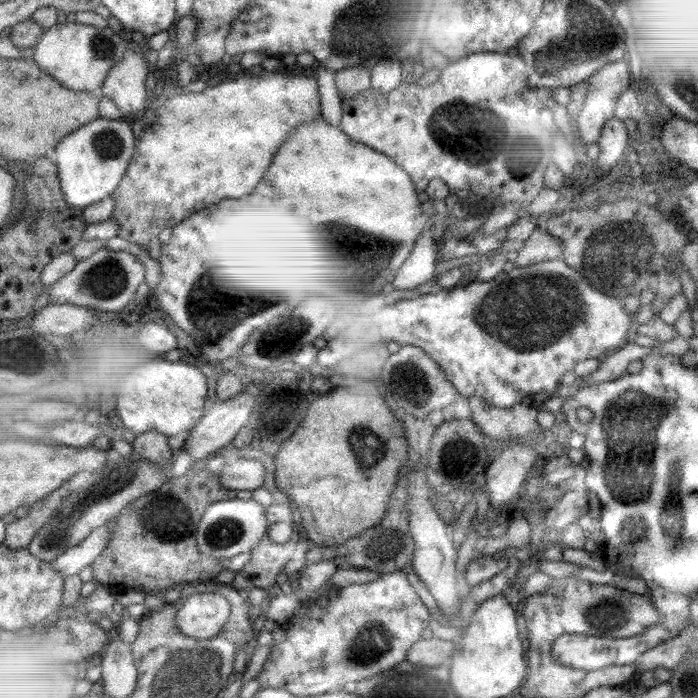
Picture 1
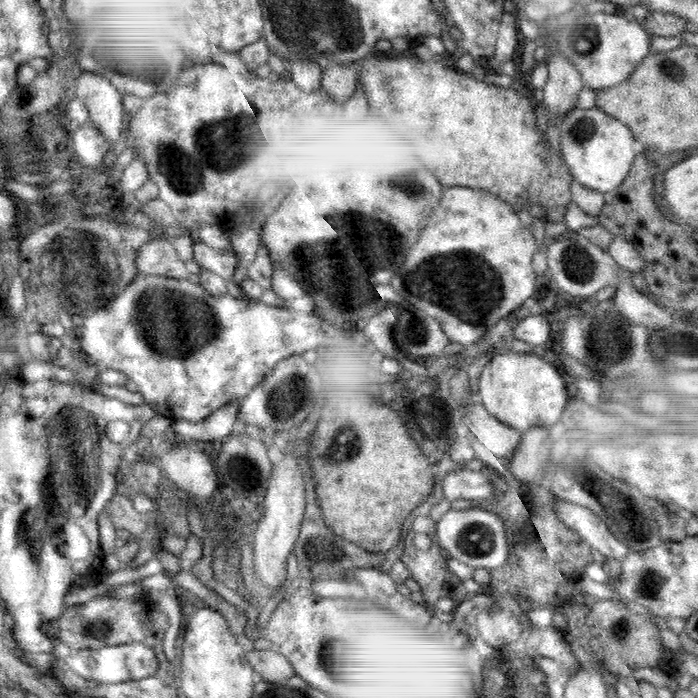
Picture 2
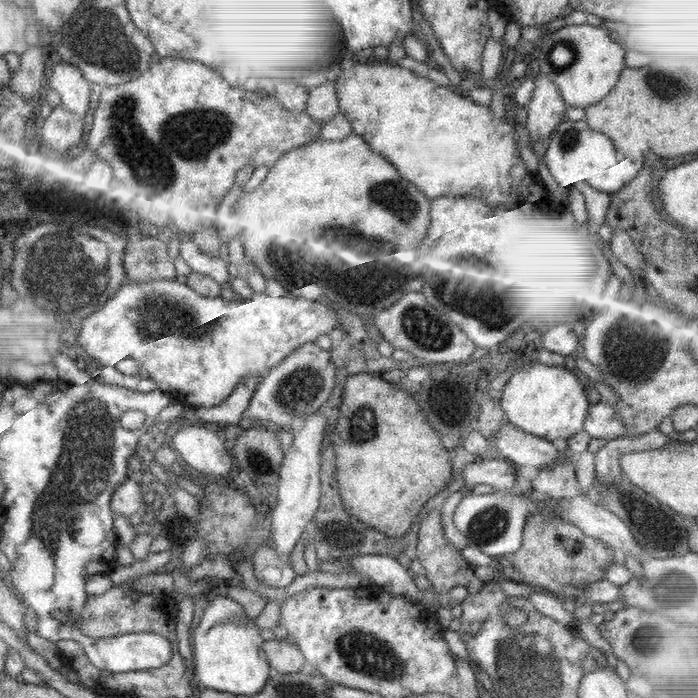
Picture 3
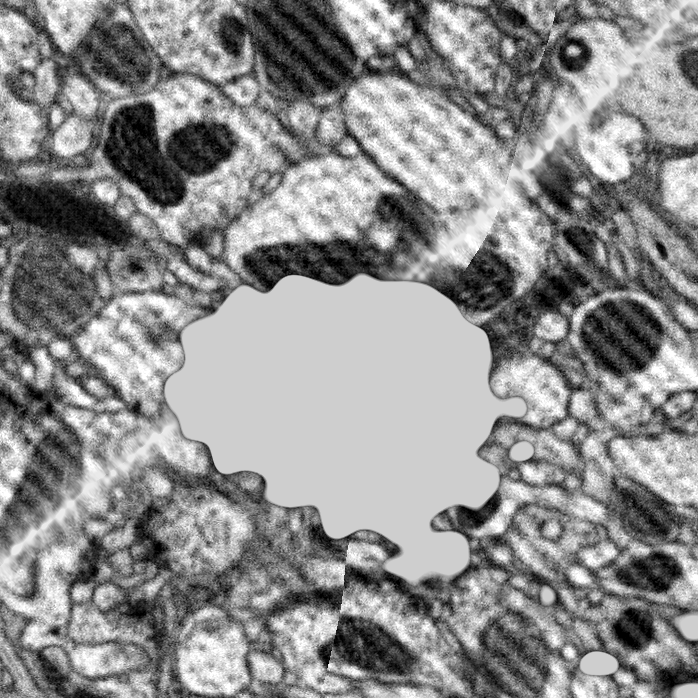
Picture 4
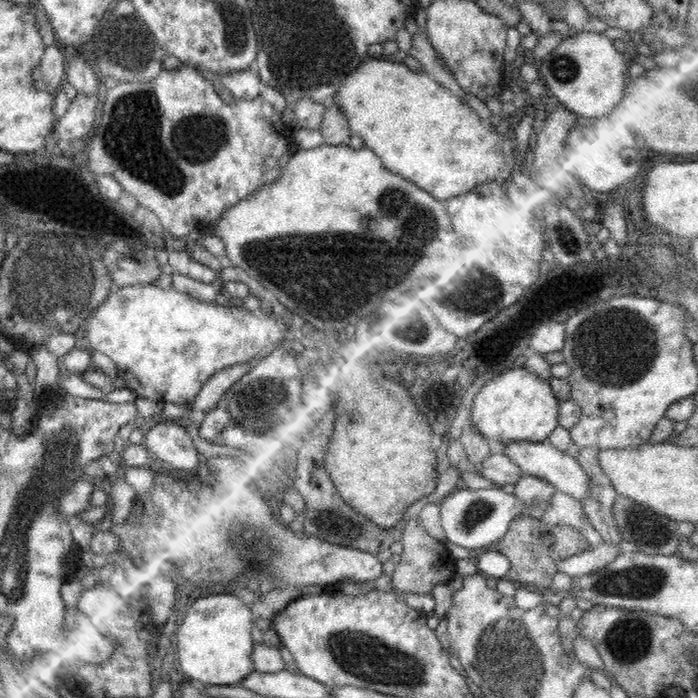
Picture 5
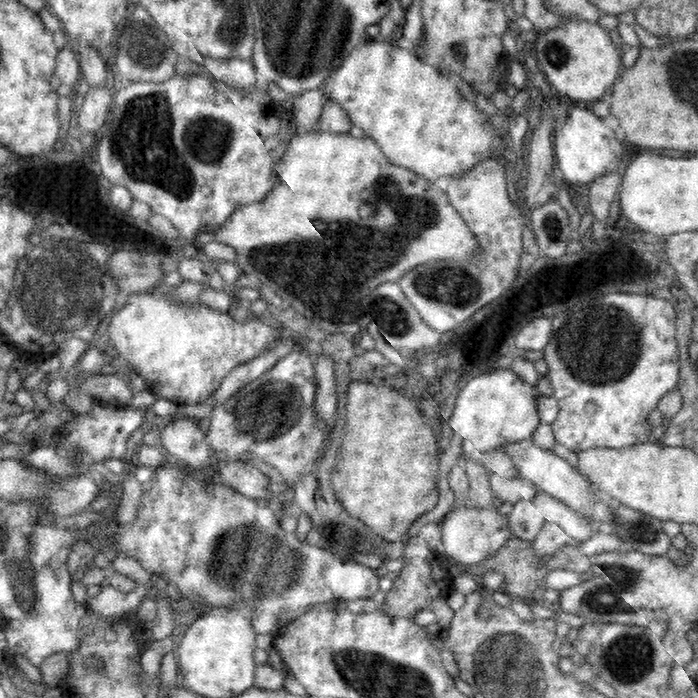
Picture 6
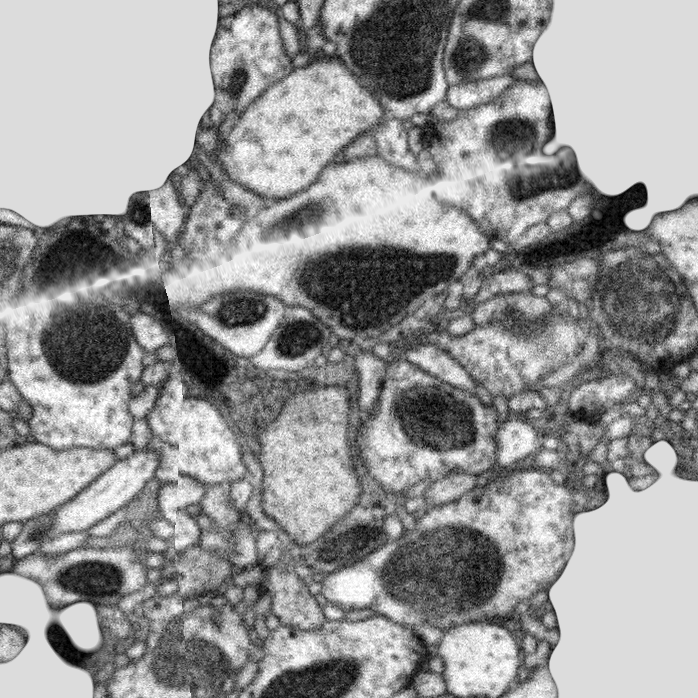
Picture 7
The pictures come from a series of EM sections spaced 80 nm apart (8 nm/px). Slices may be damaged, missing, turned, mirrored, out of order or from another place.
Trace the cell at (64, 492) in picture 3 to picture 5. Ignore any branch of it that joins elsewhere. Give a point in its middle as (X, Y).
(18, 557)

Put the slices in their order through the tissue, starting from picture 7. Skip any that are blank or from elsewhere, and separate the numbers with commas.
7, 6, 5, 4, 3, 2, 1

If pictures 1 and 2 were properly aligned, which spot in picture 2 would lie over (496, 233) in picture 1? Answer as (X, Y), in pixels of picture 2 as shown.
(207, 243)

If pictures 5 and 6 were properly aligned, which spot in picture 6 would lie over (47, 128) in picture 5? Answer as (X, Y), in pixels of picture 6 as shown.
(61, 131)

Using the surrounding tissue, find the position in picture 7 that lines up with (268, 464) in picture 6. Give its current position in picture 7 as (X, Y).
(430, 470)

